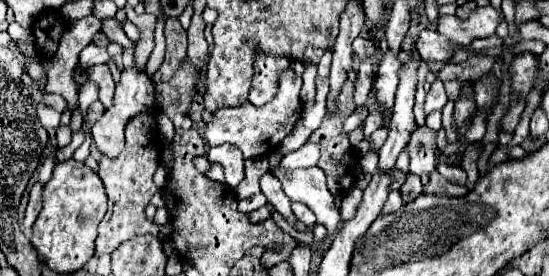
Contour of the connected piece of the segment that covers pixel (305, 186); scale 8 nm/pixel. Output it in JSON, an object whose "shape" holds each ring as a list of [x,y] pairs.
{"shape":[[[275,168],[273,174],[281,180],[289,200],[303,202],[313,210],[317,222],[323,224],[329,232],[337,232],[341,214],[335,206],[335,200],[325,184],[325,174],[321,168],[301,168],[301,170],[281,170]]]}

